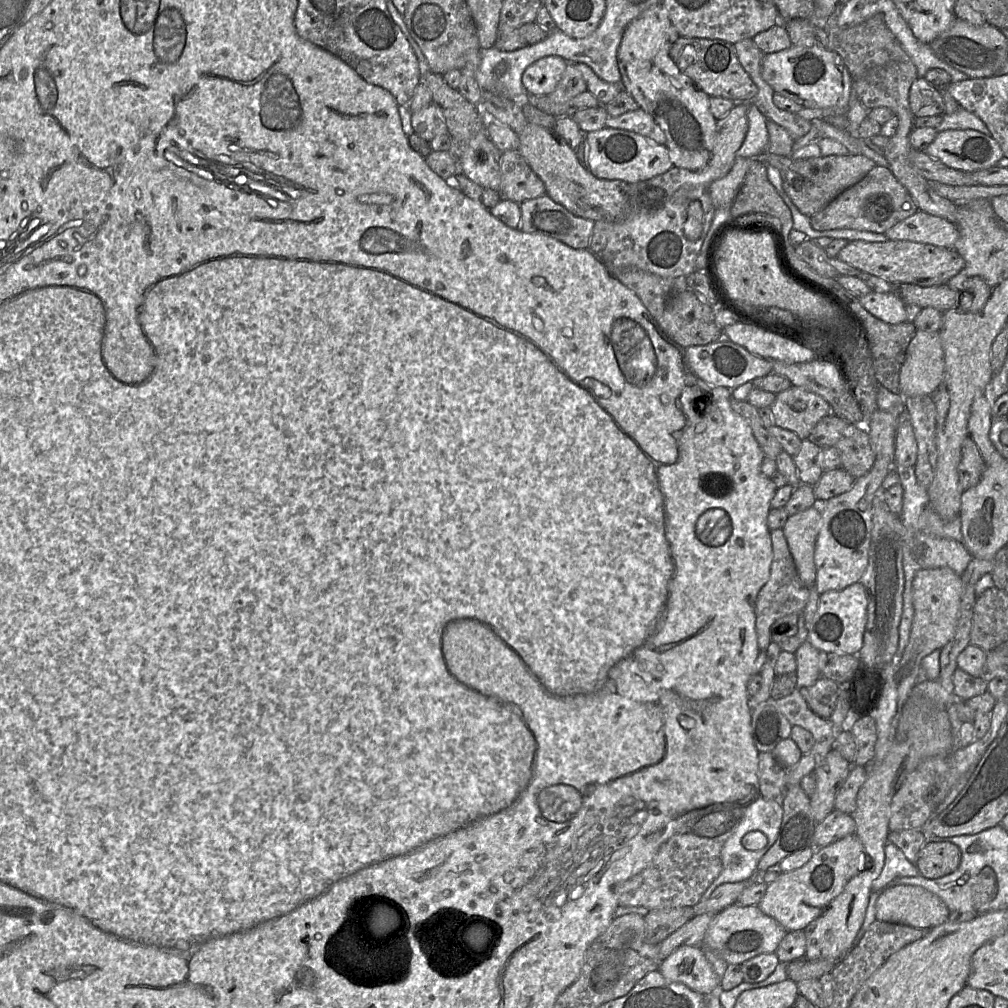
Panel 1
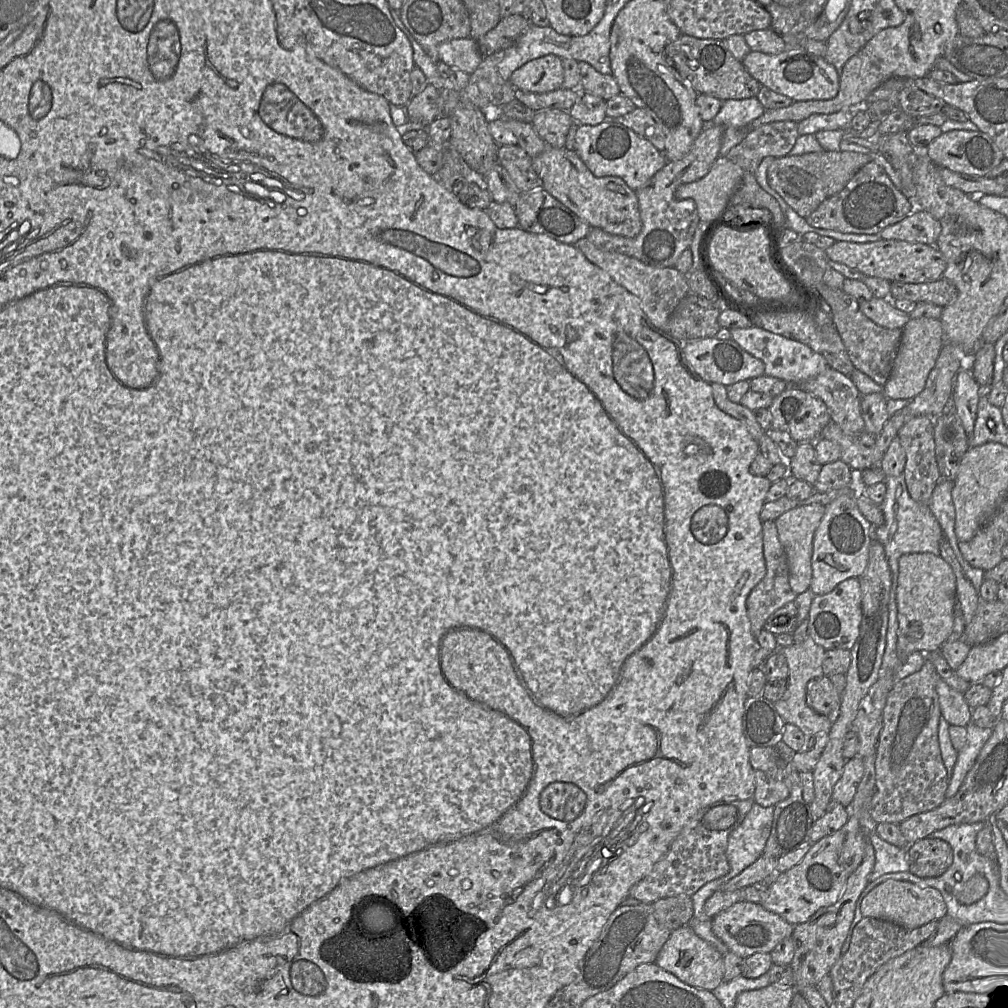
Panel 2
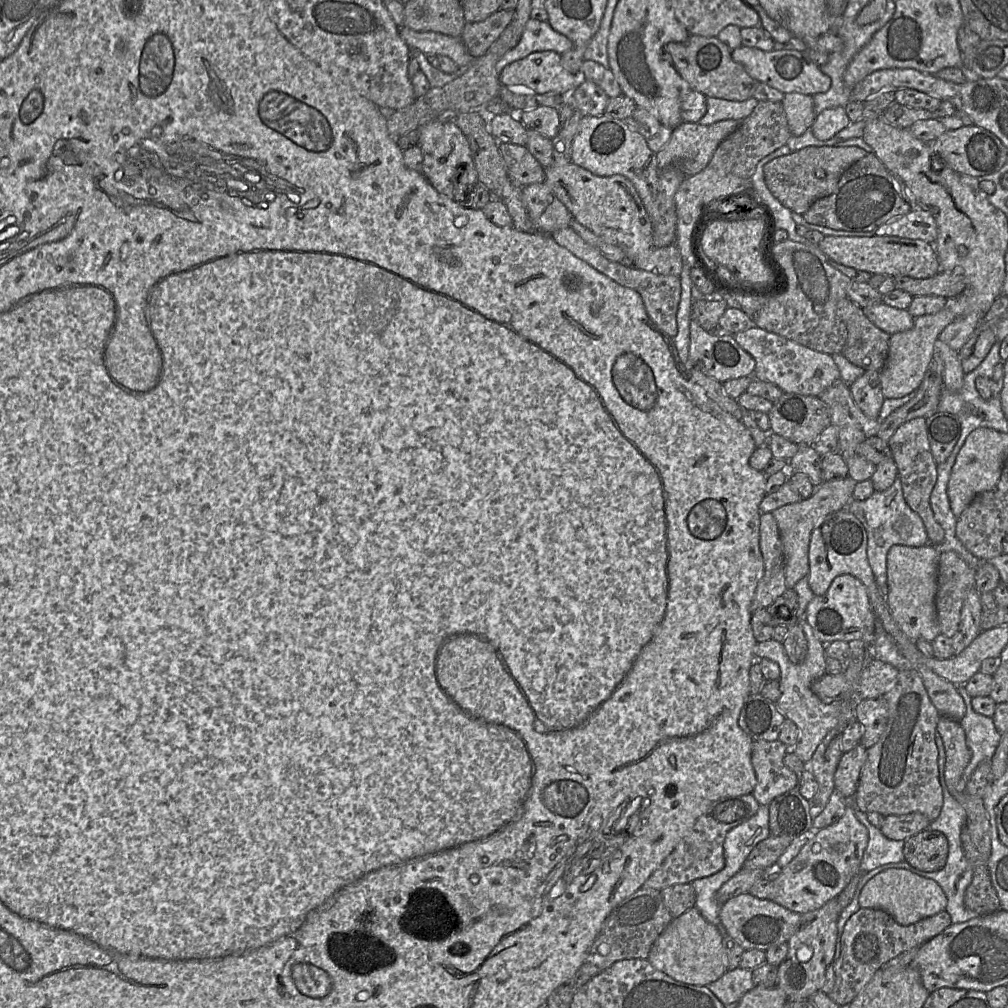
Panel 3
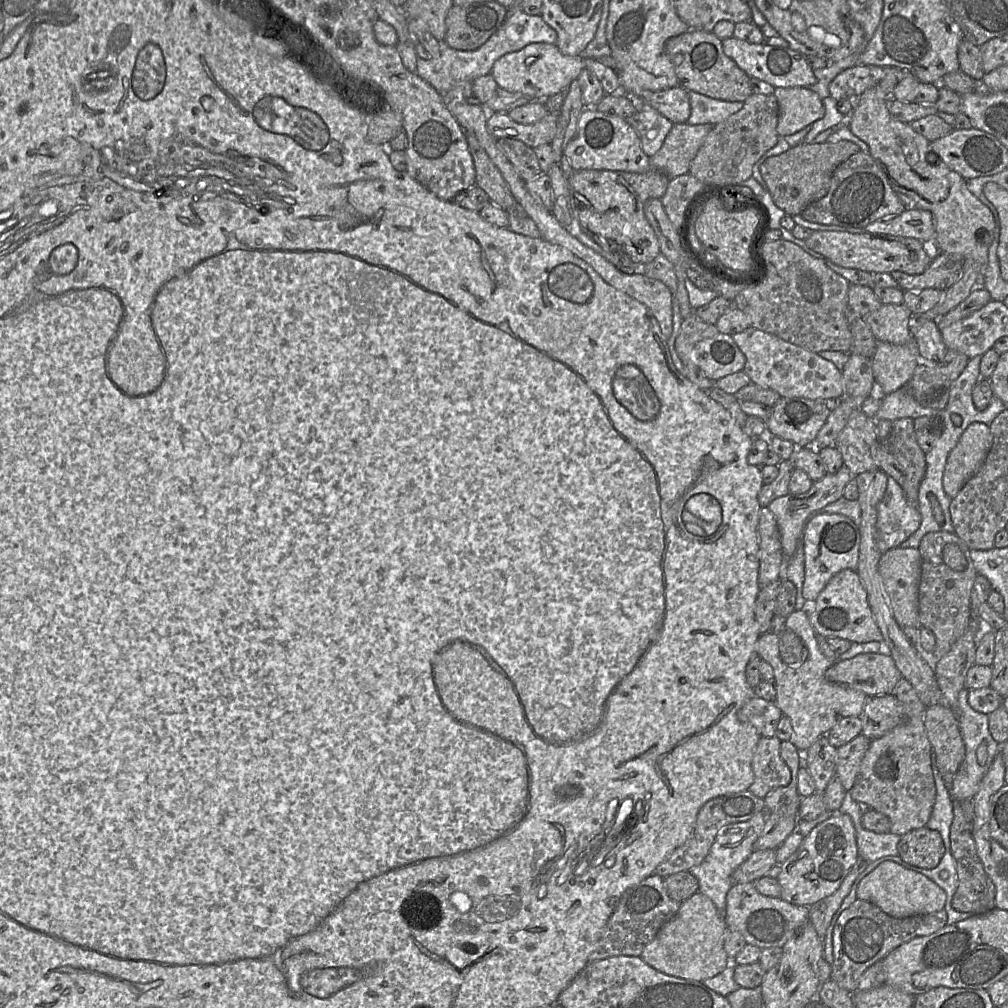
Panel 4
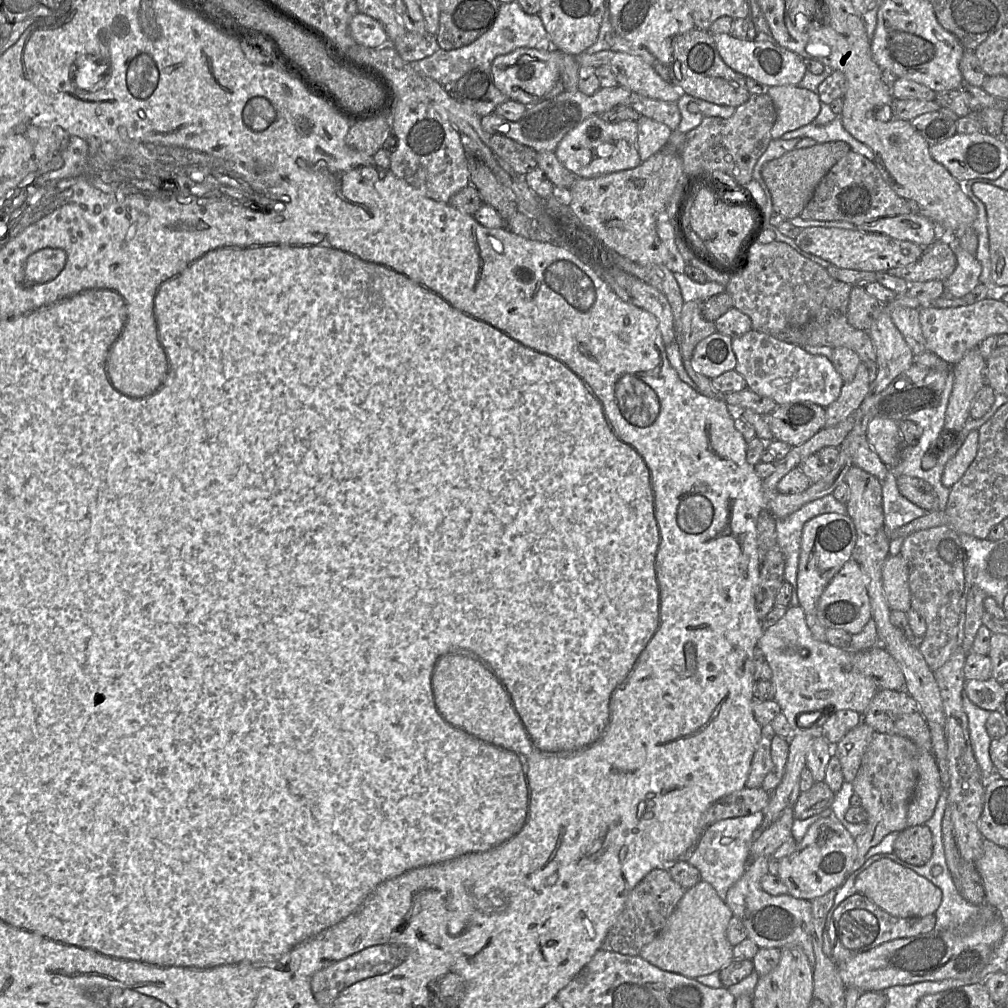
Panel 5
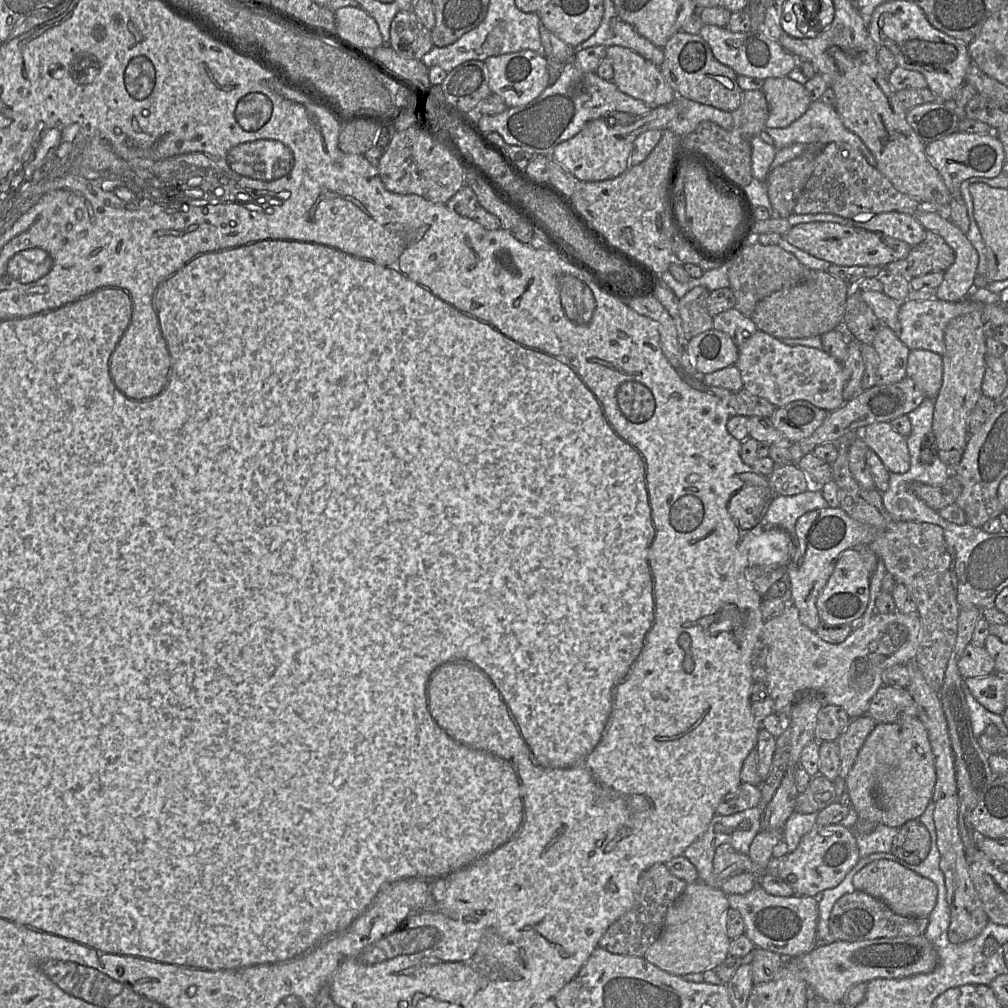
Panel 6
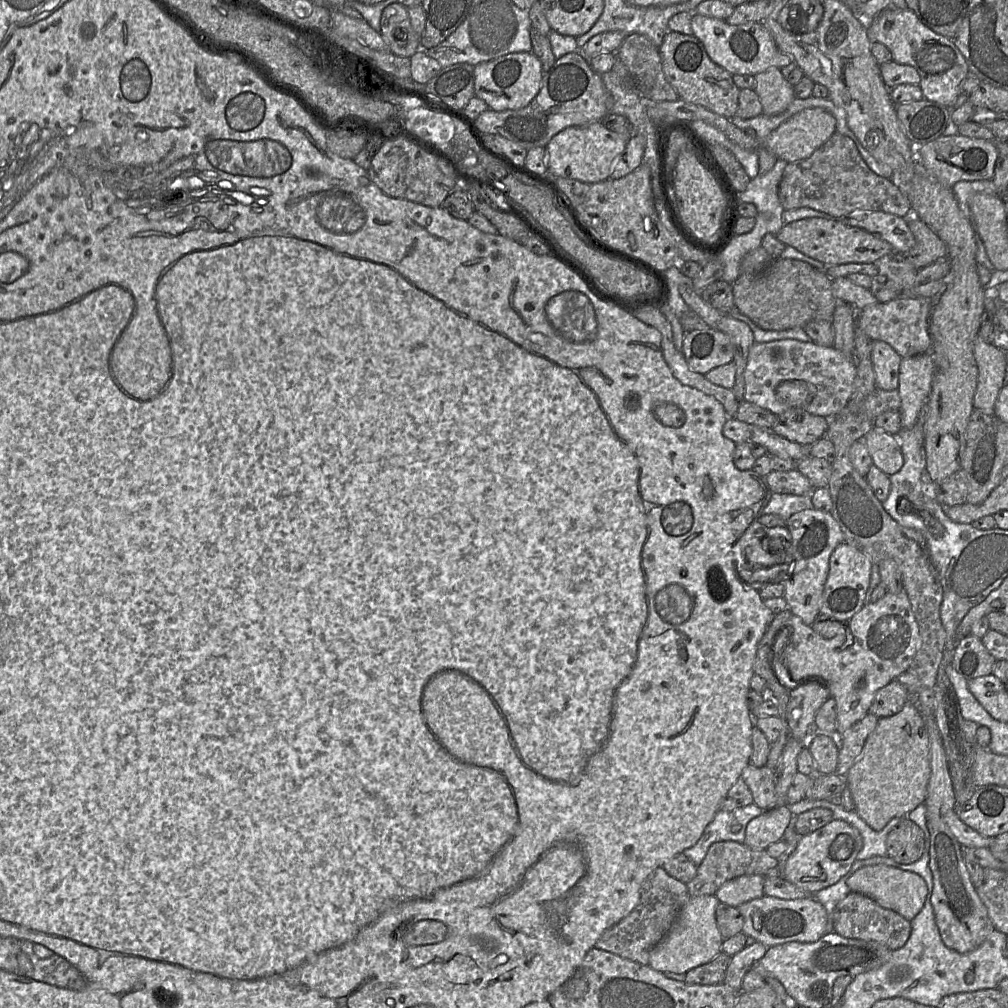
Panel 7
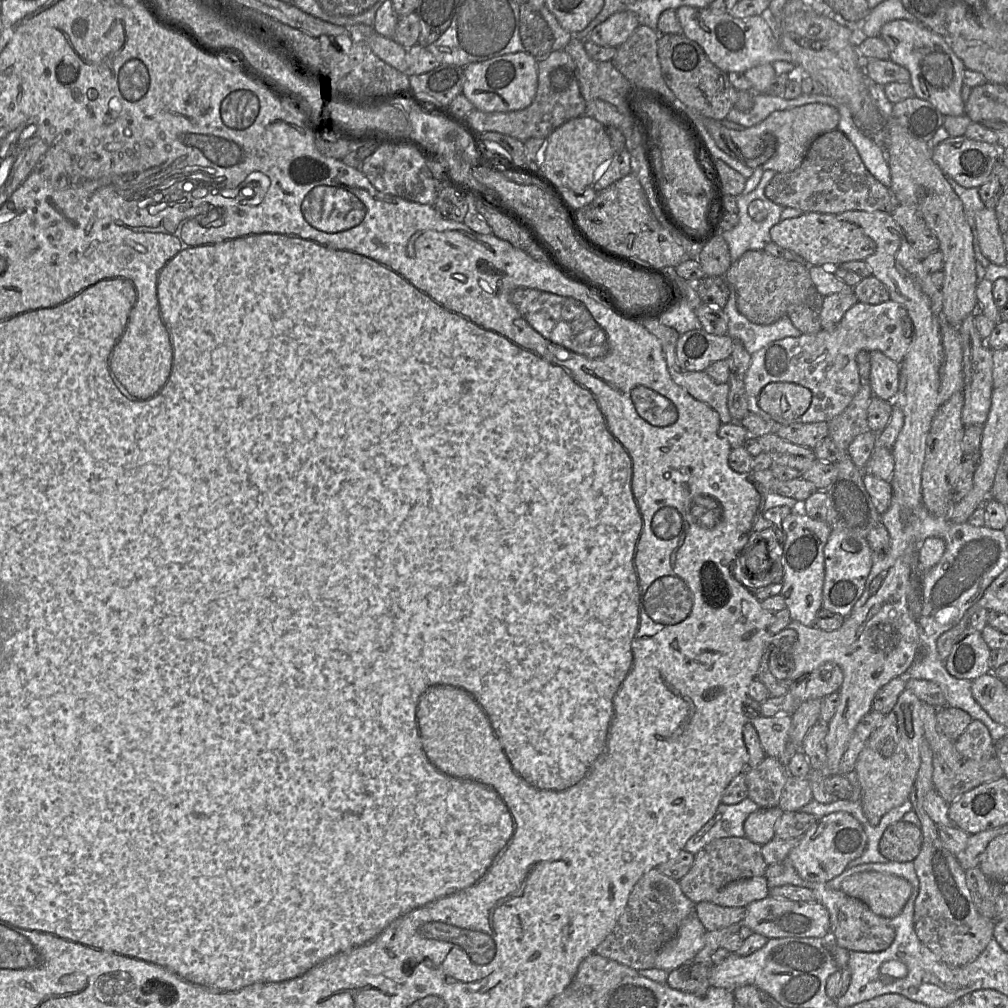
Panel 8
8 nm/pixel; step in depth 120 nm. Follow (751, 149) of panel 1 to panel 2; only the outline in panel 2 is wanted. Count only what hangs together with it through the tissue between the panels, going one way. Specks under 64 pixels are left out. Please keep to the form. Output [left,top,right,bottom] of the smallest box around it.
[706,96,765,157]

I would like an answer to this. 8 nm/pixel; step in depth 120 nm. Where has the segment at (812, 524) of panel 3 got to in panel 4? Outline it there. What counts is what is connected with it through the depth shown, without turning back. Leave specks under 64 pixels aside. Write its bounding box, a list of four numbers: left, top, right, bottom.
[768,465,852,580]

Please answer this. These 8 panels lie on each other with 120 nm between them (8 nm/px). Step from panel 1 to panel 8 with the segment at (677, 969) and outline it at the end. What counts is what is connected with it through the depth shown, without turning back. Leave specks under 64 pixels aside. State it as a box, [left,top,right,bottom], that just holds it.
[655,913,706,972]

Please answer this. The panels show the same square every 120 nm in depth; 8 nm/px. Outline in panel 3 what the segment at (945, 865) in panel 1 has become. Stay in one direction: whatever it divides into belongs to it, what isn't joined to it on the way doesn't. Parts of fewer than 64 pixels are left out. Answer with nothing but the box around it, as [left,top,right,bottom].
[904,829,948,872]

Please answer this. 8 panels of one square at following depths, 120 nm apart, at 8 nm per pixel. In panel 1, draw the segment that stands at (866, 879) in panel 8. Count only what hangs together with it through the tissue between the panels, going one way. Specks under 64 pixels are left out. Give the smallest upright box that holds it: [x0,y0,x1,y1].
[875,885,949,931]

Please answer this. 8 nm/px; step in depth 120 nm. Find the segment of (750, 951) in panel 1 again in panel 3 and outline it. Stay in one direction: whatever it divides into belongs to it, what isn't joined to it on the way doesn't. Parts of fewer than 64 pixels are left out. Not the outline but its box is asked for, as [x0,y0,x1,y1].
[720,893,801,952]

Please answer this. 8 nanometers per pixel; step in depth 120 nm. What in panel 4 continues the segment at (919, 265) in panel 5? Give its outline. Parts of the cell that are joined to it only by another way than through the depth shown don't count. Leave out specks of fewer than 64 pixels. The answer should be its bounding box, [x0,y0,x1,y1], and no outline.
[890,252,963,291]

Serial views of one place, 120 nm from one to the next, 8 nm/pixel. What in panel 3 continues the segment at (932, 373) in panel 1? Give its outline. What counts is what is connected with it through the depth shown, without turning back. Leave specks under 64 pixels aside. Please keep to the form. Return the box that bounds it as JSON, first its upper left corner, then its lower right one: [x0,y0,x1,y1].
[879,293,967,398]

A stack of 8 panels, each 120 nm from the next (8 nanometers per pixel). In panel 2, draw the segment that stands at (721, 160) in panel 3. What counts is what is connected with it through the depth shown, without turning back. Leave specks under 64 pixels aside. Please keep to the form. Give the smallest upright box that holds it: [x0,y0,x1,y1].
[726,122,798,173]

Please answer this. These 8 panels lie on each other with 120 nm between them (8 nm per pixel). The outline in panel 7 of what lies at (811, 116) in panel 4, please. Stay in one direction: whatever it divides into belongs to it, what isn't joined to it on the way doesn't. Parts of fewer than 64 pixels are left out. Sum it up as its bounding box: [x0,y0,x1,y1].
[754,67,795,116]

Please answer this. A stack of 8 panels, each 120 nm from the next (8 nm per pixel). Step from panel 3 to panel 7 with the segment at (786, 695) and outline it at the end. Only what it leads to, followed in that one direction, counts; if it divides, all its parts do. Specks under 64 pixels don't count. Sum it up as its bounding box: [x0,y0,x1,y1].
[772,590,920,736]

